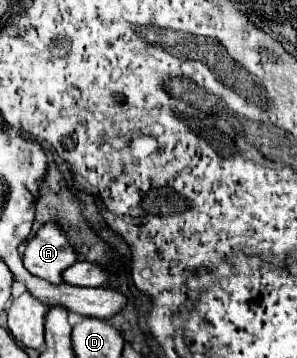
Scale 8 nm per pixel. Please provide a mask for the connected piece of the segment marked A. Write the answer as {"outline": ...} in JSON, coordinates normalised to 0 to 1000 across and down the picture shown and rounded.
{"outline":[[[172,623],[131,640],[77,707],[84,751],[104,768],[125,768],[178,796],[212,791],[205,763],[253,729],[253,701],[232,684],[212,640]]]}

